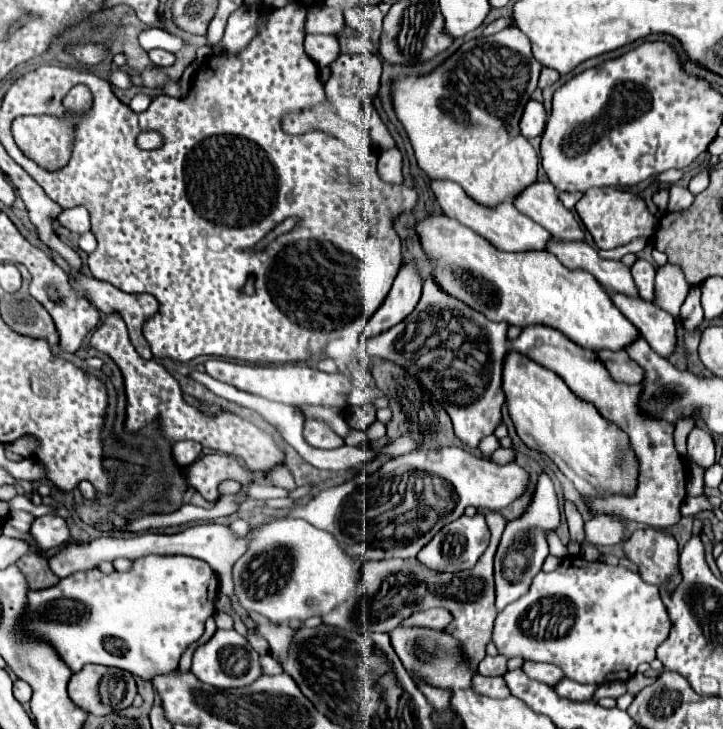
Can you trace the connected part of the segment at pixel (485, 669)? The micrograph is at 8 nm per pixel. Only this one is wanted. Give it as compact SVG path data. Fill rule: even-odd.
M485 656L479 662L479 672L485 676L503 676L507 672L507 660L505 656Z

